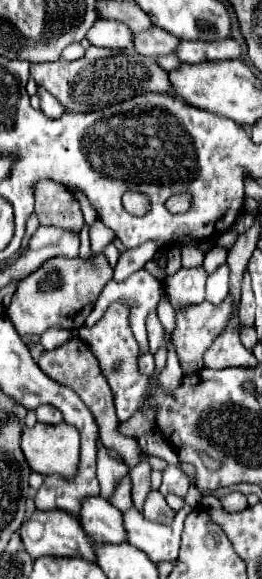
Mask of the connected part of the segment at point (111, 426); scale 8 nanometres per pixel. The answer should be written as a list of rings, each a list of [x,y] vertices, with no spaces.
[[[72,337],[70,341],[66,341],[64,345],[56,347],[54,351],[46,351],[42,353],[40,361],[38,361],[40,369],[54,381],[58,381],[60,385],[64,387],[70,387],[82,401],[84,405],[92,411],[98,427],[100,427],[100,437],[102,437],[102,443],[106,449],[114,449],[122,457],[122,460],[130,467],[134,468],[142,459],[145,458],[145,453],[140,451],[138,442],[134,438],[126,437],[118,431],[118,417],[116,417],[116,407],[114,407],[114,395],[112,395],[112,389],[108,387],[108,381],[104,379],[102,371],[100,371],[100,365],[98,365],[98,359],[94,357],[94,353],[90,351],[90,347],[78,339],[78,337]]]

